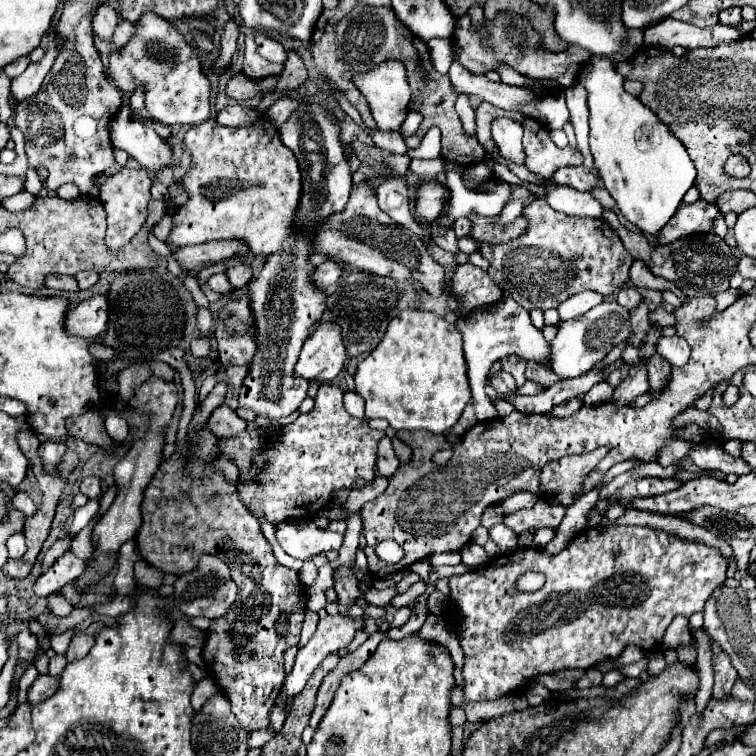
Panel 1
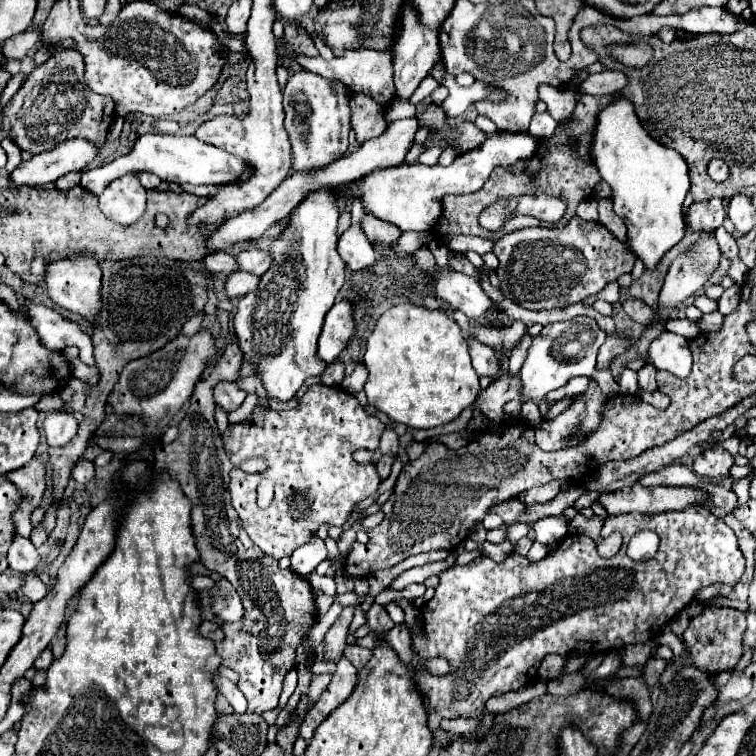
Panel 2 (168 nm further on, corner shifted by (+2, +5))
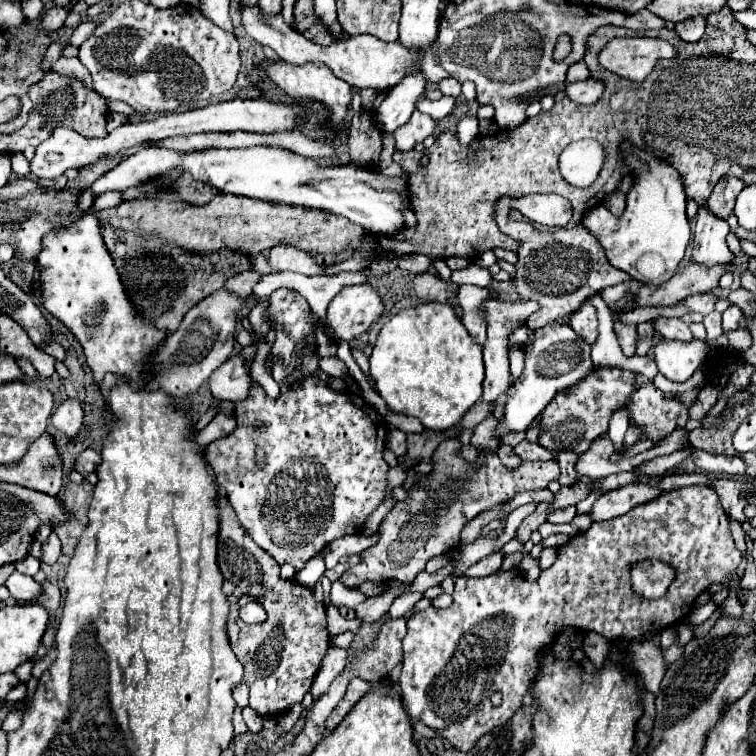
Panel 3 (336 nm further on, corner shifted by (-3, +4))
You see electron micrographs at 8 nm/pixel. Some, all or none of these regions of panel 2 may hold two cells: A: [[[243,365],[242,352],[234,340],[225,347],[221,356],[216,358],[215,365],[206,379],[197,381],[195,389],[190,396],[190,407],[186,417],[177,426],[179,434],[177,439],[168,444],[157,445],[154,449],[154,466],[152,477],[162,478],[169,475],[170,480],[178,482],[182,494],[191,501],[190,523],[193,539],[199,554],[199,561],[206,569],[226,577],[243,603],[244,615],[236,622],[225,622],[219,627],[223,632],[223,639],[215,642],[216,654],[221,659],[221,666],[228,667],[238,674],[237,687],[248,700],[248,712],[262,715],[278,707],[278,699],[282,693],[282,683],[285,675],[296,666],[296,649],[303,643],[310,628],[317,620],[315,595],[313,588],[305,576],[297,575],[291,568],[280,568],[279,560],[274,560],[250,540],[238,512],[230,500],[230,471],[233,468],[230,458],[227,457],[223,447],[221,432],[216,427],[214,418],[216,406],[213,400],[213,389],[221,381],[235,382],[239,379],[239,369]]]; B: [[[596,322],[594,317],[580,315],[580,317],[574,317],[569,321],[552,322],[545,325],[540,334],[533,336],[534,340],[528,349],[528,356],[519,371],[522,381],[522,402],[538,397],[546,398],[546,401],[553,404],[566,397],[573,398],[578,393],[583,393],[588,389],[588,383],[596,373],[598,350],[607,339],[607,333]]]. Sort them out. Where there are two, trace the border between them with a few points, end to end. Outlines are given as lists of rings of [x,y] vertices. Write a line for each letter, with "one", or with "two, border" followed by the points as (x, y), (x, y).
A: one
B: two, border (590, 378), (584, 374), (574, 376), (561, 386), (551, 390), (544, 397)

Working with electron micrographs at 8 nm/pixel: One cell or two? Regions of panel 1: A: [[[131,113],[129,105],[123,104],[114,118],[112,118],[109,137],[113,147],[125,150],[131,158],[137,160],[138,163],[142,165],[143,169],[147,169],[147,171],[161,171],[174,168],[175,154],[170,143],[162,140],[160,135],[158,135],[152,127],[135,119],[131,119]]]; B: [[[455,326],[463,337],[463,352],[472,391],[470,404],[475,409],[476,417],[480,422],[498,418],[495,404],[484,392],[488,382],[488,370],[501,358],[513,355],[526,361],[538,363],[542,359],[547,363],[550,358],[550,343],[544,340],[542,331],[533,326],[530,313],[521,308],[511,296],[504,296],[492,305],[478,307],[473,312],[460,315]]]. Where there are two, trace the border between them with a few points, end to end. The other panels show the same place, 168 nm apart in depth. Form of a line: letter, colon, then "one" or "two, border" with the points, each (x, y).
A: one
B: one

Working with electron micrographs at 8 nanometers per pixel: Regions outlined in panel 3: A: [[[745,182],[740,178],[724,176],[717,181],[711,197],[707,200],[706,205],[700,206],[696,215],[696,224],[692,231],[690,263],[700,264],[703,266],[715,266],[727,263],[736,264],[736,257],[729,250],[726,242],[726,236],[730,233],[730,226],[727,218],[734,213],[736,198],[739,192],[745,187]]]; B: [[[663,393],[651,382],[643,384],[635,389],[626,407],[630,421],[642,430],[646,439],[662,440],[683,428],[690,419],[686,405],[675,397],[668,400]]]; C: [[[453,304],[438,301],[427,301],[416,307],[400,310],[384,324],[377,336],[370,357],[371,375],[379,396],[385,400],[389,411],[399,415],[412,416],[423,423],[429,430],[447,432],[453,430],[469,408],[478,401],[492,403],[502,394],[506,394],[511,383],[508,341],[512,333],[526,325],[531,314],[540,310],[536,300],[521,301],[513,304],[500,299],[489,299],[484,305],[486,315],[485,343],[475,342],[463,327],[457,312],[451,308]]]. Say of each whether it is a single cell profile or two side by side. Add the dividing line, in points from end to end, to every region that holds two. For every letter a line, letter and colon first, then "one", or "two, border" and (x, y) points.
A: two, border (706, 204), (716, 215), (722, 216), (726, 220)
B: one
C: two, border (483, 344), (481, 353), (483, 381), (480, 400)

